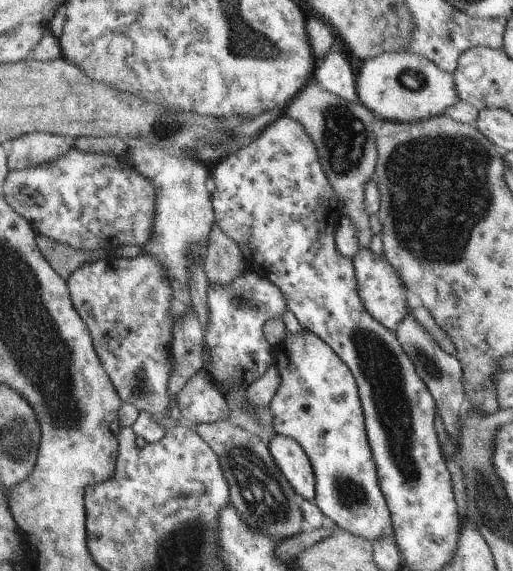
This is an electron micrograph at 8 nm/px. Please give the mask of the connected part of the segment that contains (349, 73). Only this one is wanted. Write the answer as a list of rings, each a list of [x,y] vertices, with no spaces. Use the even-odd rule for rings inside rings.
[[[332,51],[316,64],[313,83],[320,84],[326,91],[333,93],[339,98],[345,99],[350,104],[360,104],[358,77],[350,63],[350,59],[342,51]]]

